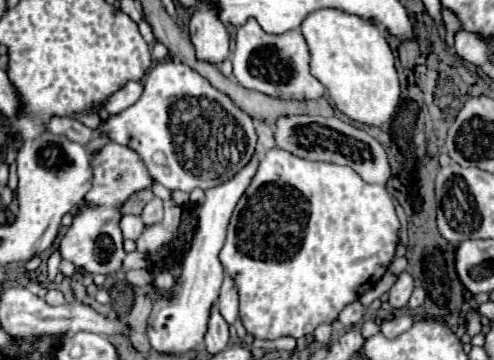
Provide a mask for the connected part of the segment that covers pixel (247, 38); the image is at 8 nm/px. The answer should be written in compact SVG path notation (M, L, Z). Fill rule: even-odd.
M248 20L238 28L236 50L232 56L234 78L250 90L260 90L262 94L272 94L276 98L304 100L324 96L324 86L308 70L308 46L298 30L288 34L272 36L266 34L256 20Z

